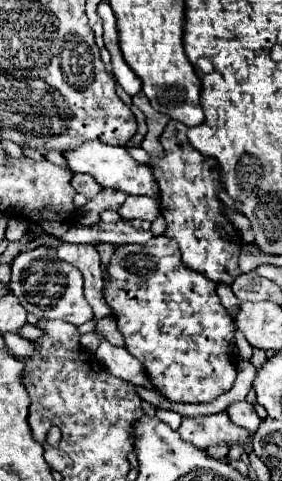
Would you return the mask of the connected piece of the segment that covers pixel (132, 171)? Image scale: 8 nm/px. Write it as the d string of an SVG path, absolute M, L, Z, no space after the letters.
M91 141L87 145L81 145L75 151L67 151L63 153L63 157L67 159L67 165L73 173L87 173L91 175L101 187L109 187L109 189L117 189L123 191L127 195L149 195L149 197L157 197L157 185L155 179L151 177L151 169L147 165L137 163L125 147L111 147L111 145L103 145L97 141Z

